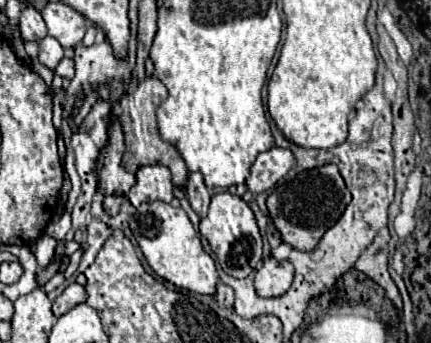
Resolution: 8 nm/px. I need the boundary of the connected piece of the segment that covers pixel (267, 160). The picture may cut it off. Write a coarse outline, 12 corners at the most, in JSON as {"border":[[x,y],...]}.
{"border":[[289,148],[261,152],[251,166],[247,188],[269,190],[295,164]]}

